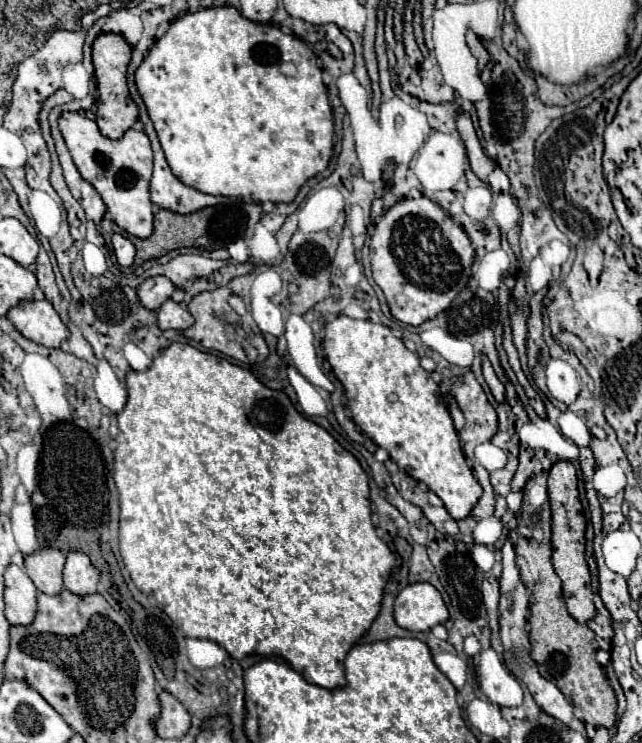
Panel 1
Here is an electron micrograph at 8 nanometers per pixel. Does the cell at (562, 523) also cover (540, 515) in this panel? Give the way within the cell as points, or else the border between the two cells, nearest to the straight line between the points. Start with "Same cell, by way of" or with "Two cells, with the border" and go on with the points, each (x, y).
Two cells, with the border (548, 471), (548, 495), (550, 500), (550, 509), (552, 512), (552, 563), (555, 572), (559, 575), (559, 578), (561, 578), (562, 591), (565, 603)

